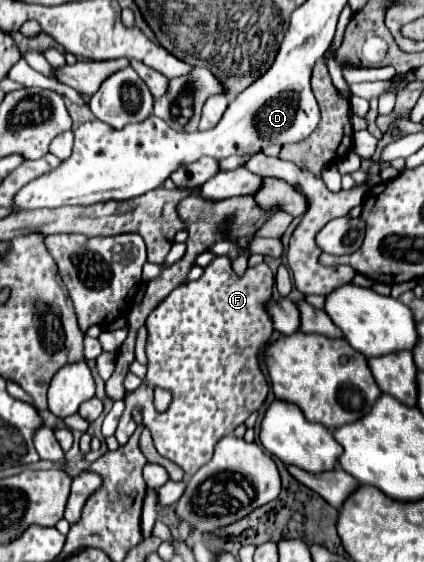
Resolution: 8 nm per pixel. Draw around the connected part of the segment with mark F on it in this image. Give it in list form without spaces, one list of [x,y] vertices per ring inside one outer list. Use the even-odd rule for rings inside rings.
[[[227,255],[215,257],[197,281],[183,283],[173,289],[145,321],[147,327],[147,373],[141,385],[135,391],[127,391],[125,411],[121,415],[117,427],[117,441],[125,445],[135,431],[135,421],[131,419],[133,407],[143,409],[143,427],[151,431],[155,449],[159,455],[177,463],[185,475],[197,473],[213,457],[213,447],[225,435],[231,435],[253,411],[257,411],[267,397],[267,379],[259,369],[259,351],[271,339],[271,317],[263,311],[265,303],[271,299],[273,289],[273,273],[267,265],[247,267],[247,271],[239,277],[231,269],[231,259]],[[167,387],[173,393],[173,403],[167,413],[157,413],[153,407],[153,389]]]

